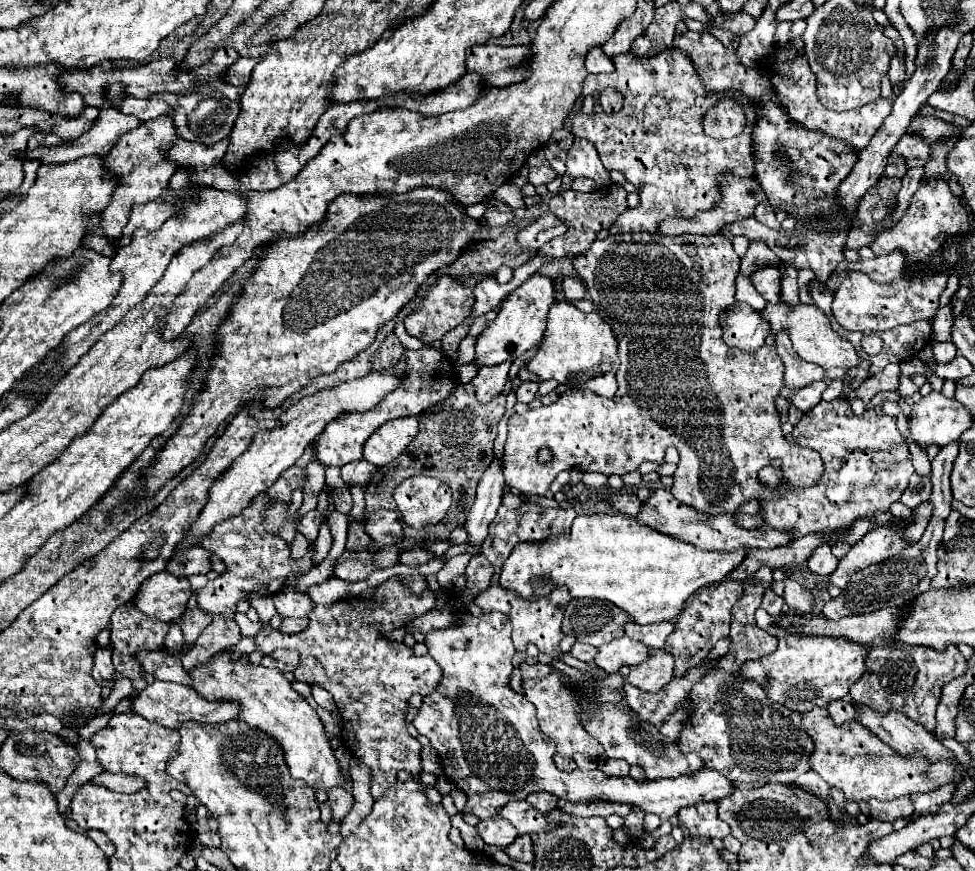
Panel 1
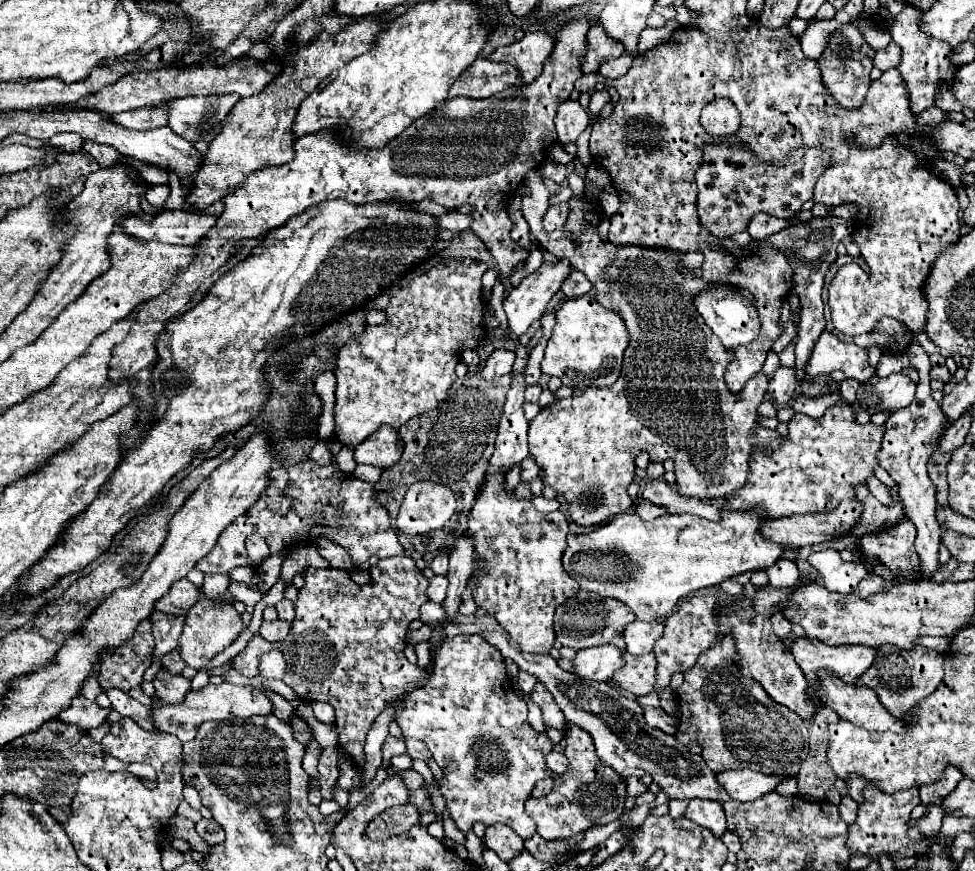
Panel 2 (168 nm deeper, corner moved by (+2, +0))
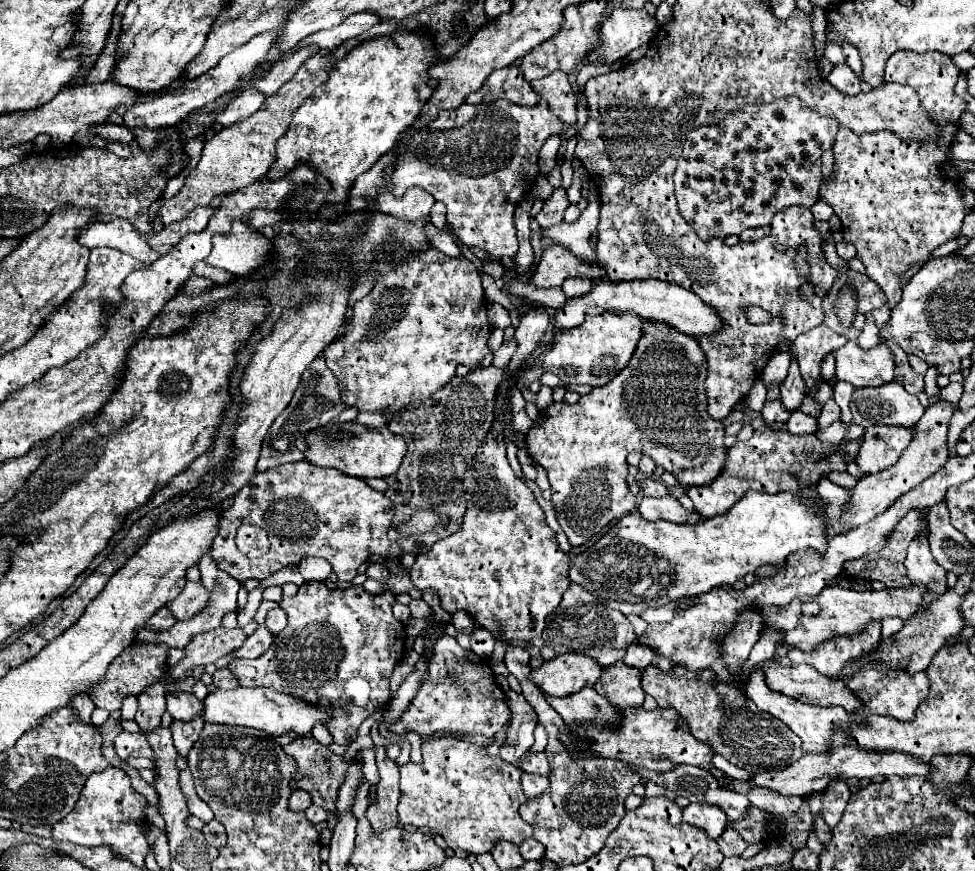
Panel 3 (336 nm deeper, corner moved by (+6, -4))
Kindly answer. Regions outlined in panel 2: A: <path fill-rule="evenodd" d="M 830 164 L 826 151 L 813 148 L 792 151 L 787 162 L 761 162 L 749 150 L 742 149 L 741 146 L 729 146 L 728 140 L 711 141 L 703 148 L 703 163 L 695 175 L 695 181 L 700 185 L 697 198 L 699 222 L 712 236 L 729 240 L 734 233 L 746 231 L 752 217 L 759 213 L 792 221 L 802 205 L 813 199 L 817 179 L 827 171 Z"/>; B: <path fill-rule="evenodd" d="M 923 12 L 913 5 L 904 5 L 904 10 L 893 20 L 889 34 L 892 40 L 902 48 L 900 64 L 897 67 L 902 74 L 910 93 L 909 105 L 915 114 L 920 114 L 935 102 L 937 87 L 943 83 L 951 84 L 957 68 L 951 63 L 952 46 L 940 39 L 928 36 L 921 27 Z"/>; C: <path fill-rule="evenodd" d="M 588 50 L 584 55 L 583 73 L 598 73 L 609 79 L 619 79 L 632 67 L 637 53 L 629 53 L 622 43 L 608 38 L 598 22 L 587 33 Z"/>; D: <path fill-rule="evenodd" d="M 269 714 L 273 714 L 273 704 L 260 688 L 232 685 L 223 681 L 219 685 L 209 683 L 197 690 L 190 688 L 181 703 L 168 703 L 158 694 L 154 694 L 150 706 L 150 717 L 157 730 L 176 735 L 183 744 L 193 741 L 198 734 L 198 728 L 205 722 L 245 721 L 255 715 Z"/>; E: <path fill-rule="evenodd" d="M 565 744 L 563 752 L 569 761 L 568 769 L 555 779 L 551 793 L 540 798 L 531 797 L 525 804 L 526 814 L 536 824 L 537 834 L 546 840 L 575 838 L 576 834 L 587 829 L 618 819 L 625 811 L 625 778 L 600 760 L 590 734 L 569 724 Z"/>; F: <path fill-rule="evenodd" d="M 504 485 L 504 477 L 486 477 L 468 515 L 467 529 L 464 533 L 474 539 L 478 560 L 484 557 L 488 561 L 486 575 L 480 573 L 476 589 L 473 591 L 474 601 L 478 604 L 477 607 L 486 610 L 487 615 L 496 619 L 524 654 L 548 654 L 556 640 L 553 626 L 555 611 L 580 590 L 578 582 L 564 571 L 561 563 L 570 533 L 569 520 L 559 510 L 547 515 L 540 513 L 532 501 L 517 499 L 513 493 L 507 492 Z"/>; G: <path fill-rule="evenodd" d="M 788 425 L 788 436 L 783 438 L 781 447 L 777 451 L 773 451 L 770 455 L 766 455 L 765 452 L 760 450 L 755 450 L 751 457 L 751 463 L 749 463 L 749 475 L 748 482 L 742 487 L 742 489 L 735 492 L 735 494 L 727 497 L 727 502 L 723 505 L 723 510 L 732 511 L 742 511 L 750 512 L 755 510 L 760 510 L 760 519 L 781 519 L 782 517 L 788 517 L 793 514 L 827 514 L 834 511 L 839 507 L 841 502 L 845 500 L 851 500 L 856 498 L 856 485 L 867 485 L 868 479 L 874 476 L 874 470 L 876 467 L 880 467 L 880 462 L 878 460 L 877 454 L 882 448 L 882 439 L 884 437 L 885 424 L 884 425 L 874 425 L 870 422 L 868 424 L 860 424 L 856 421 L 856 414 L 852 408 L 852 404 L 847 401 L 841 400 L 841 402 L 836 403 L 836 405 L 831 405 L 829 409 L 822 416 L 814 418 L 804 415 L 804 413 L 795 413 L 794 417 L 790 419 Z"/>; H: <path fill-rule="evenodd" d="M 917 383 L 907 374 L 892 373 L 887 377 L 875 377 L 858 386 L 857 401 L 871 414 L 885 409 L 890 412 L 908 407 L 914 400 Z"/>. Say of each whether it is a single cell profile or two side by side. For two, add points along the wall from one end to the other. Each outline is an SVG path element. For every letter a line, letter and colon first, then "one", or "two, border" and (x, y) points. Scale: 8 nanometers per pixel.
A: one
B: one
C: two, border (626, 51), (617, 57), (606, 60), (597, 69), (597, 72)
D: one
E: one
F: one
G: one
H: one

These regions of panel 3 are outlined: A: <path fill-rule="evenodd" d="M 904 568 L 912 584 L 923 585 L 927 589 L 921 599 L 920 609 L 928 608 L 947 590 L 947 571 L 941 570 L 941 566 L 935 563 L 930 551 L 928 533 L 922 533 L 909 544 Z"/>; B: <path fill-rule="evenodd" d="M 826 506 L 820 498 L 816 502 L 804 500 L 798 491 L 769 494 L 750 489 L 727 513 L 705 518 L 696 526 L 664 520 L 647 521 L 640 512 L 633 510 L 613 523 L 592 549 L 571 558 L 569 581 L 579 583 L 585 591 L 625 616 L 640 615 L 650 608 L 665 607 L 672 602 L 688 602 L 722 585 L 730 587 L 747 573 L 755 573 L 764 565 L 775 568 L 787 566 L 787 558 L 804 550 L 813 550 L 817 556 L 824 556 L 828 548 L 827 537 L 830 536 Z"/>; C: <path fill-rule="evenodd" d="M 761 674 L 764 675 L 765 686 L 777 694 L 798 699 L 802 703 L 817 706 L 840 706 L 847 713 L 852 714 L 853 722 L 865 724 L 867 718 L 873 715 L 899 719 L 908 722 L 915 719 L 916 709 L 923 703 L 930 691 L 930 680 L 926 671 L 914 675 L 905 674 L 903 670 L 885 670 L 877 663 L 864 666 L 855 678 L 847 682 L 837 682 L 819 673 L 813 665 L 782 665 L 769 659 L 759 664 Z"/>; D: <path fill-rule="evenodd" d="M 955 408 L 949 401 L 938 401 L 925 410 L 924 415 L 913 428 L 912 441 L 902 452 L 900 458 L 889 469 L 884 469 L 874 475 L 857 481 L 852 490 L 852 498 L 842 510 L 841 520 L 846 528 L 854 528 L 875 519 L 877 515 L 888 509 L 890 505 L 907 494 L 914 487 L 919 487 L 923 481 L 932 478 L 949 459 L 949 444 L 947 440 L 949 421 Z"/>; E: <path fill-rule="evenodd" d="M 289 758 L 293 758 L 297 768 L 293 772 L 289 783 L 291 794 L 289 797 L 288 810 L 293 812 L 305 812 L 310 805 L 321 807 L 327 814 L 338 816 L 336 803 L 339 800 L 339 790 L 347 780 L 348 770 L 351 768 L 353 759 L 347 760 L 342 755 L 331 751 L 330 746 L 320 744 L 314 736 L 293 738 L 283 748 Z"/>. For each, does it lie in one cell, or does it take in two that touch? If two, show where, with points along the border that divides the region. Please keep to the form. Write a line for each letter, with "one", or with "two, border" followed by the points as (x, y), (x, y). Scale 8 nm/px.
A: one
B: one
C: two, border (845, 682), (845, 686), (860, 701), (860, 707), (852, 715)
D: one
E: two, border (291, 792), (296, 789), (303, 790), (313, 803)

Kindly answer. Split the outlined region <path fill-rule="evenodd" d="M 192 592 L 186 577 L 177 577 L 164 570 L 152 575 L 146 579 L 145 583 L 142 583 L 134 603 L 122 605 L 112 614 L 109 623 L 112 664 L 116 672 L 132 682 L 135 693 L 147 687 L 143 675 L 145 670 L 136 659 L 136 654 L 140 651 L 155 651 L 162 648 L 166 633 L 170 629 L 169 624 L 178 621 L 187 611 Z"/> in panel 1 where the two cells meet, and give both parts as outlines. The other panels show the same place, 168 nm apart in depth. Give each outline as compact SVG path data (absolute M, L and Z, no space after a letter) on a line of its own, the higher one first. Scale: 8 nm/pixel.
M164 570L142 583L134 604L144 615L171 624L187 611L192 592L186 577L177 577Z
M134 603L122 605L112 614L109 623L112 664L114 665L116 672L132 682L135 693L143 691L143 688L147 687L143 675L145 670L136 659L136 654L140 653L140 651L155 651L161 649L169 629L169 624L160 621L160 619L144 615L136 609Z

